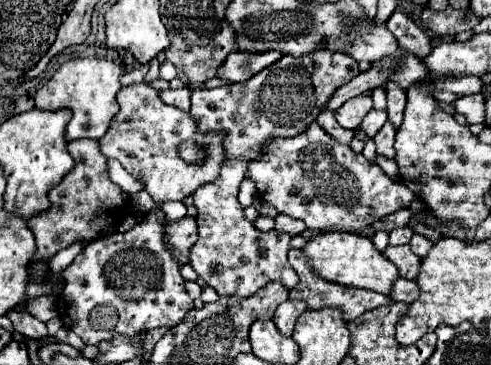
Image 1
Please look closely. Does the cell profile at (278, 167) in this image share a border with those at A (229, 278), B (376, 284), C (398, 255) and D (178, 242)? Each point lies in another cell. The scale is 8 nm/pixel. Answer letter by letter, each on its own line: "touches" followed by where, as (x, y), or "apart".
A: touches (275, 139)
B: touches (341, 230)
C: apart
D: apart

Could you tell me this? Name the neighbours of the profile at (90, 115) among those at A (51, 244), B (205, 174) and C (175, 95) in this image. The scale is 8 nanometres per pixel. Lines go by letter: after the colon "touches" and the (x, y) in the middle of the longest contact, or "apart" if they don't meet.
A: touches (83, 138)
B: touches (115, 115)
C: apart

